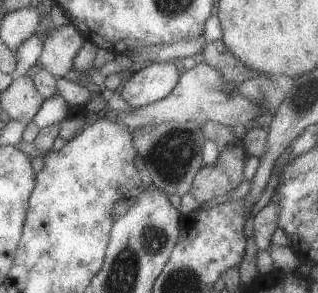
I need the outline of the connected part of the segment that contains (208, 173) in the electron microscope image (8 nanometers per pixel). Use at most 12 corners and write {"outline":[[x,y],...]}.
{"outline":[[242,144],[202,165],[191,195],[200,204],[235,190],[249,156]]}

